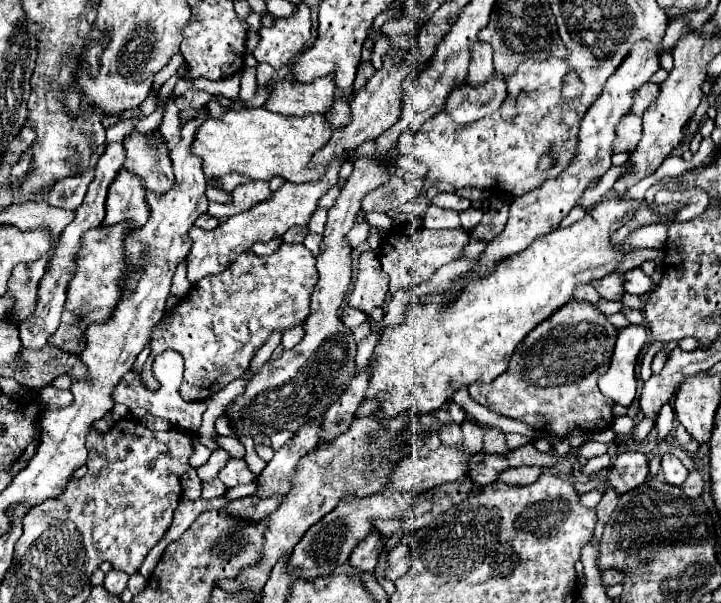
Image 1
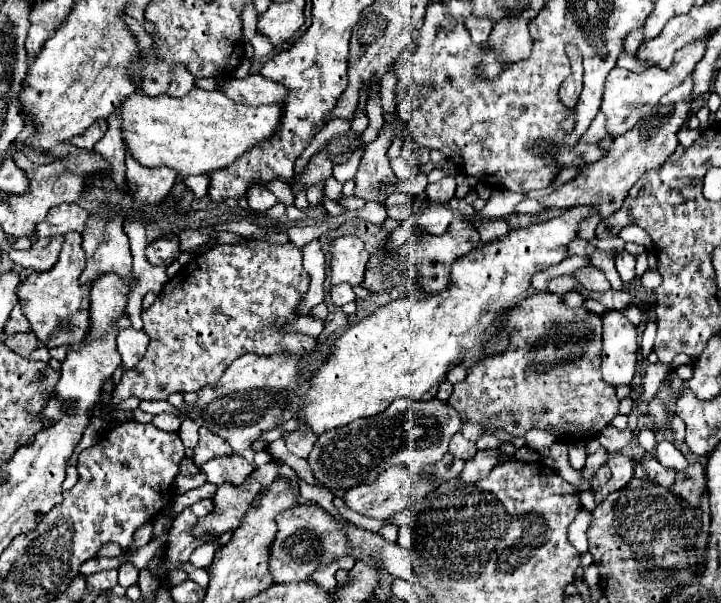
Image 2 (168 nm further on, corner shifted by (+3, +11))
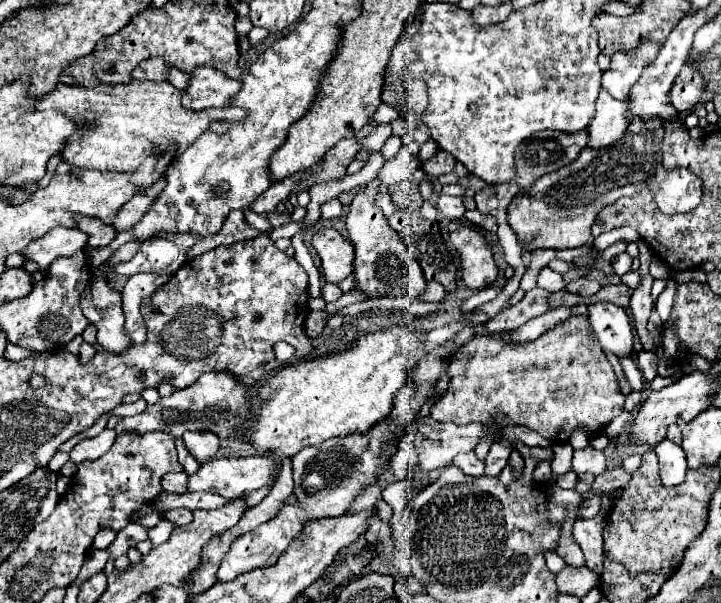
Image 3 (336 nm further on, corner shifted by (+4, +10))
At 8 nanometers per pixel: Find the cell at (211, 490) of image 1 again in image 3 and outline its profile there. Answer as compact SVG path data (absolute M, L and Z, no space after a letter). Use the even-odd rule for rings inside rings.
M185 472L165 474L161 478L161 488L163 488L163 492L173 492L173 494L187 492L187 474Z

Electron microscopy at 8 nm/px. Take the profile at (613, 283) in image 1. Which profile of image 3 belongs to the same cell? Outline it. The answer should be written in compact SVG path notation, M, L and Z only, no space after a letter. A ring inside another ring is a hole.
M579 278L579 280L573 280L567 284L567 290L571 294L579 294L579 296L593 296L599 292L599 288L601 288L601 284L591 278Z

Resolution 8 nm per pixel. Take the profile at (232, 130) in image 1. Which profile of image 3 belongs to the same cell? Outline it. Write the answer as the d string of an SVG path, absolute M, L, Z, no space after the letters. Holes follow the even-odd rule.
M131 80L125 84L97 84L97 86L69 86L59 82L59 86L55 86L55 90L51 90L51 94L39 98L39 102L33 106L33 110L45 110L45 108L53 108L63 112L67 118L71 118L75 124L79 124L79 130L67 138L63 150L61 150L61 158L63 162L71 164L71 166L79 166L79 168L91 168L91 170L129 170L135 172L135 168L141 164L141 160L145 160L147 156L151 156L153 152L157 152L157 148L161 152L165 152L169 146L177 146L175 154L181 154L187 146L191 146L205 130L209 130L211 122L215 122L217 118L227 118L227 120L241 120L247 116L247 112L243 108L205 108L205 110L187 110L181 106L181 90L177 90L175 86L171 86L169 82L139 82L139 80Z

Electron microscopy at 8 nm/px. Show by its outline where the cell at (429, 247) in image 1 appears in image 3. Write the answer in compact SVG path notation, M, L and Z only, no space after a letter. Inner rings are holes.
M451 222L449 236L451 244L461 256L463 282L473 290L481 290L493 284L497 278L497 264L493 260L491 246L485 242L485 236L477 228L461 222Z

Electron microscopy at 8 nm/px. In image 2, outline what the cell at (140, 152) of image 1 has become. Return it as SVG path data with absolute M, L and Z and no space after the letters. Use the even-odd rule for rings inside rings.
M128 155L126 157L126 177L128 177L128 185L132 189L132 195L136 197L138 203L156 205L172 189L172 185L178 179L178 173L168 167L144 169L144 165L140 165L138 161L134 161Z

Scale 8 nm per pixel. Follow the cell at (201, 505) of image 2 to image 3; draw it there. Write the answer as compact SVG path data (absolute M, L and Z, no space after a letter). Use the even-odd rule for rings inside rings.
M179 508L179 510L169 510L169 512L165 512L165 514L161 514L165 520L169 520L169 522L173 522L175 526L185 526L185 524L189 524L191 520L193 520L193 514L191 514L191 510L187 510L187 508Z

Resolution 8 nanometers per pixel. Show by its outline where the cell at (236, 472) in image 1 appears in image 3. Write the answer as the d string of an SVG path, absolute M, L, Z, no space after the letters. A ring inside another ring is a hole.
M249 456L249 458L215 458L189 476L187 480L187 492L211 492L219 494L227 500L241 498L261 486L271 486L275 482L275 470L281 468L281 460L271 460L267 456Z

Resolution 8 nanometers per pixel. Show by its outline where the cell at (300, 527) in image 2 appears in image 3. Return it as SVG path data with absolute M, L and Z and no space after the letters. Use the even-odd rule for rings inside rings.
M285 504L281 508L281 512L265 522L265 524L259 524L255 530L239 536L233 544L231 544L231 550L227 552L227 556L223 558L223 562L219 564L219 570L217 570L217 582L231 582L235 580L239 574L245 574L245 572L251 572L255 568L265 568L265 566L273 566L277 562L277 558L287 550L287 546L291 544L291 540L301 532L301 528L305 526L307 518L305 518L305 512L299 510L297 506L289 506Z

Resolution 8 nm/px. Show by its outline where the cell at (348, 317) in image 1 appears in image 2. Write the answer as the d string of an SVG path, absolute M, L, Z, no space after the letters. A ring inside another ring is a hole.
M338 285L338 287L332 287L330 295L332 295L332 303L338 305L338 307L342 307L342 305L346 305L346 303L350 303L350 301L356 299L356 295L354 295L354 291L352 291L350 285Z

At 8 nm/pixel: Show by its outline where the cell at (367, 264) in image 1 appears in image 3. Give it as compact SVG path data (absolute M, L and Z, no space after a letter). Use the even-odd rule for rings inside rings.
M323 228L311 238L313 248L321 256L321 266L327 282L341 282L353 274L353 246L335 228Z

